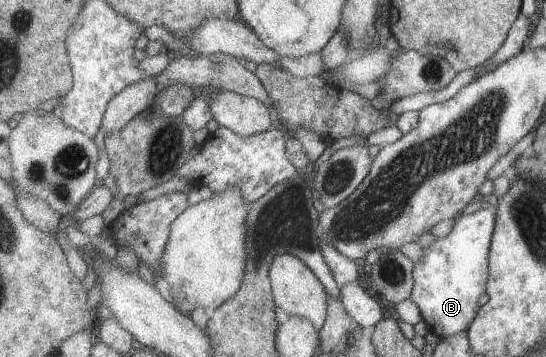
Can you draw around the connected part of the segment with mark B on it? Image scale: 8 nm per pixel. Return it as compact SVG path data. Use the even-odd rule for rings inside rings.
M487 201L475 213L463 214L462 218L454 222L449 235L438 237L430 246L423 248L422 258L414 263L414 288L410 299L419 308L428 329L434 331L441 339L460 334L466 328L469 329L479 315L480 298L484 292L487 292L490 278L489 256L496 221L499 219L496 216L498 214L496 207L495 203Z

